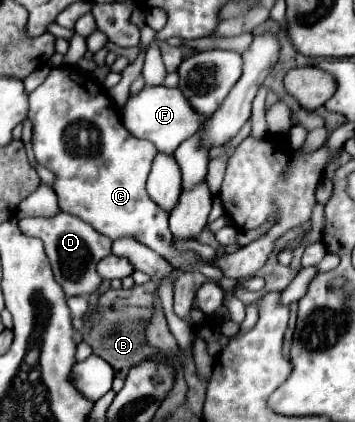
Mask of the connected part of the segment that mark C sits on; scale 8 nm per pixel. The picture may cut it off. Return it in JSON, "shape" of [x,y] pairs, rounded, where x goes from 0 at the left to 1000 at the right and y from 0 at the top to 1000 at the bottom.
{"shape":[[[214,159],[146,164],[124,197],[85,220],[79,277],[96,296],[96,372],[152,410],[152,443],[175,500],[225,514],[310,566],[377,557],[490,633],[563,642],[597,666],[631,656],[631,642],[569,623],[552,600],[496,600],[479,585],[485,552],[473,538],[473,509],[417,472],[411,453],[411,419],[445,353],[355,310],[315,239],[270,187],[254,187]]]}

